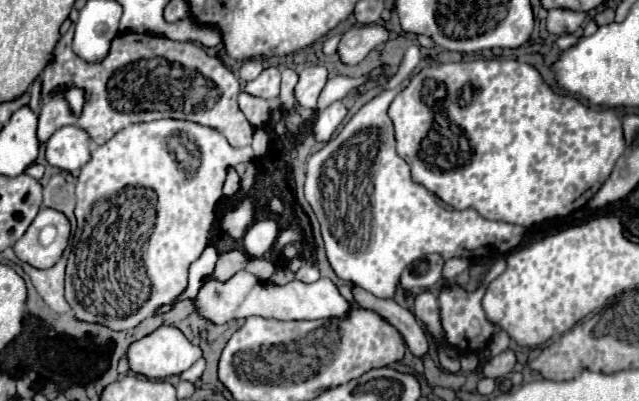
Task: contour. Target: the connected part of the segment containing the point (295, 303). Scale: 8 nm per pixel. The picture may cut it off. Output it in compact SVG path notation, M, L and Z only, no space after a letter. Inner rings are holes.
M237 272L229 280L221 282L215 276L207 276L199 294L193 300L197 314L211 324L227 324L235 318L263 316L277 320L317 320L317 318L341 318L349 310L349 302L339 294L335 284L329 278L319 278L313 284L293 280L287 284L263 282L251 272Z

